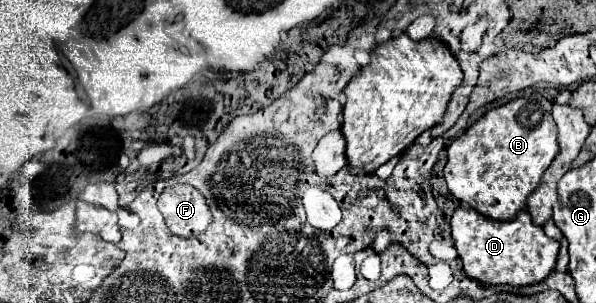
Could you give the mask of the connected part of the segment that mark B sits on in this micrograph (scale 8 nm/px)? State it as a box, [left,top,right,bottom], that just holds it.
[443,94,559,220]

